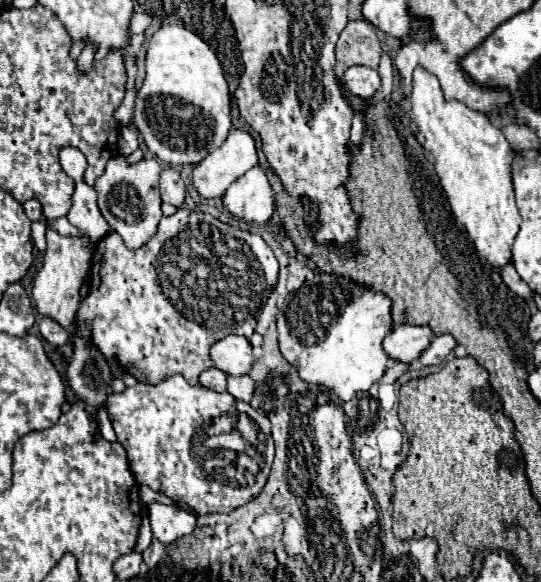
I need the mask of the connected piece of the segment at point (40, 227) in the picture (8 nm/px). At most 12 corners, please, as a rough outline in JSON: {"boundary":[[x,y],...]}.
{"boundary":[[33,223],[31,237],[39,253],[45,251],[45,223]]}

